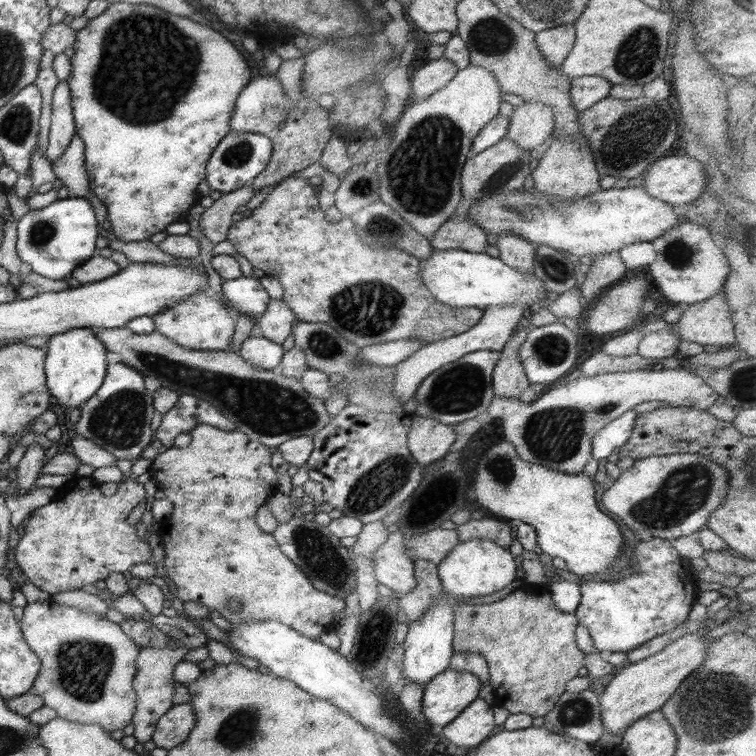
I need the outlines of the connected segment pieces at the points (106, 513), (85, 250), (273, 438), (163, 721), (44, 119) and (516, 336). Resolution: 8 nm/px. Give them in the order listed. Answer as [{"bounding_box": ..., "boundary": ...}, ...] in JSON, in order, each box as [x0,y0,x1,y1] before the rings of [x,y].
[{"bounding_box":[13,474,151,595],"boundary":[[[75,474],[57,490],[53,500],[30,513],[20,528],[13,558],[17,567],[26,576],[26,580],[29,580],[33,586],[37,586],[39,590],[49,595],[77,590],[85,584],[104,580],[111,572],[124,573],[134,565],[151,561],[149,544],[139,539],[135,527],[125,521],[129,512],[146,498],[143,486],[133,479],[127,479],[125,482],[119,482],[117,491],[109,497],[103,496],[98,487],[98,483],[91,475],[79,477]]]},{"bounding_box":[16,196,100,280],"boundary":[[[69,196],[57,199],[41,209],[30,210],[17,222],[16,254],[22,262],[31,266],[31,270],[35,274],[49,278],[49,280],[65,279],[69,277],[71,270],[81,266],[81,263],[95,255],[93,250],[99,228],[100,224],[96,222],[93,215],[93,206],[87,200]]]},{"bounding_box":[94,328,332,448],"boundary":[[[128,328],[94,330],[95,337],[101,341],[105,351],[121,356],[121,363],[136,370],[142,377],[153,377],[159,381],[163,388],[174,390],[178,395],[190,394],[210,403],[220,410],[220,414],[230,420],[235,426],[234,430],[245,434],[255,442],[265,447],[277,448],[283,442],[295,437],[312,437],[322,430],[332,419],[325,411],[324,402],[305,392],[298,379],[285,377],[278,370],[261,370],[241,358],[238,353],[231,350],[191,350],[176,345],[174,341],[153,331],[149,334],[135,334]]]},{"bounding_box":[151,703,193,751],"boundary":[[[177,703],[158,718],[155,730],[151,734],[151,741],[157,748],[165,748],[168,751],[181,745],[193,726],[193,707],[189,703]]]},{"bounding_box":[32,50,59,158],"boundary":[[[43,50],[39,56],[39,69],[36,75],[36,80],[33,85],[37,88],[41,95],[41,108],[38,118],[38,133],[37,142],[32,150],[41,152],[41,156],[45,158],[45,148],[47,148],[47,134],[49,132],[51,101],[55,86],[59,83],[54,71],[52,70],[51,62],[54,54],[49,50]]]},{"bounding_box":[491,324,531,398],"boundary":[[[529,324],[526,327],[514,330],[511,338],[505,342],[505,346],[499,350],[499,360],[494,364],[491,372],[492,390],[494,396],[499,398],[519,398],[521,392],[529,386],[521,362],[517,358],[517,349],[527,333],[531,331]]]}]

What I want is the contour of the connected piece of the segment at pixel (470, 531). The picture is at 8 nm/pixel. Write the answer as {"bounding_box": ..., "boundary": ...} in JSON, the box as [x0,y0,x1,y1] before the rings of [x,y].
{"bounding_box":[456,518,511,548],"boundary":[[[482,518],[479,520],[468,520],[464,524],[456,526],[459,543],[480,538],[490,540],[501,548],[509,548],[511,541],[511,528],[503,520]]]}

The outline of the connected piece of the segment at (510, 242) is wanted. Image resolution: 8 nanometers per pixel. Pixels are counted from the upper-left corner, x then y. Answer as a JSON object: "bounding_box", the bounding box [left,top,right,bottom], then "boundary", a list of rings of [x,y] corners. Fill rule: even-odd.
{"bounding_box":[495,233,535,275],"boundary":[[[513,233],[499,235],[495,242],[501,262],[525,275],[533,275],[535,244]]]}

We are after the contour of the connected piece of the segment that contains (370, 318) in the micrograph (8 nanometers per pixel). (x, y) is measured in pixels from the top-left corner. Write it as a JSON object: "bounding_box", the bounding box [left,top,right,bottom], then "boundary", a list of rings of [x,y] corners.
{"bounding_box":[226,176,483,347],"boundary":[[[289,176],[274,185],[271,193],[267,194],[261,204],[252,210],[251,216],[238,220],[237,222],[233,220],[226,236],[226,239],[233,244],[233,248],[235,248],[237,254],[246,258],[249,264],[255,268],[260,268],[264,271],[265,275],[272,276],[278,280],[279,284],[282,286],[281,299],[289,309],[291,309],[294,319],[303,322],[322,322],[323,324],[327,324],[333,328],[337,334],[343,336],[347,342],[358,347],[391,342],[399,339],[421,339],[427,343],[437,342],[455,336],[456,334],[461,334],[479,322],[479,318],[481,318],[483,311],[482,309],[473,307],[451,308],[437,301],[437,299],[425,289],[425,285],[423,285],[423,281],[421,281],[421,275],[419,275],[419,272],[421,272],[420,259],[401,251],[401,249],[390,246],[390,244],[377,244],[377,242],[375,242],[373,245],[367,245],[363,243],[363,241],[357,237],[357,233],[355,233],[355,229],[353,229],[353,222],[349,217],[343,217],[339,221],[333,223],[326,221],[324,213],[319,209],[317,196],[318,191],[314,186],[309,184],[308,179]]]}

